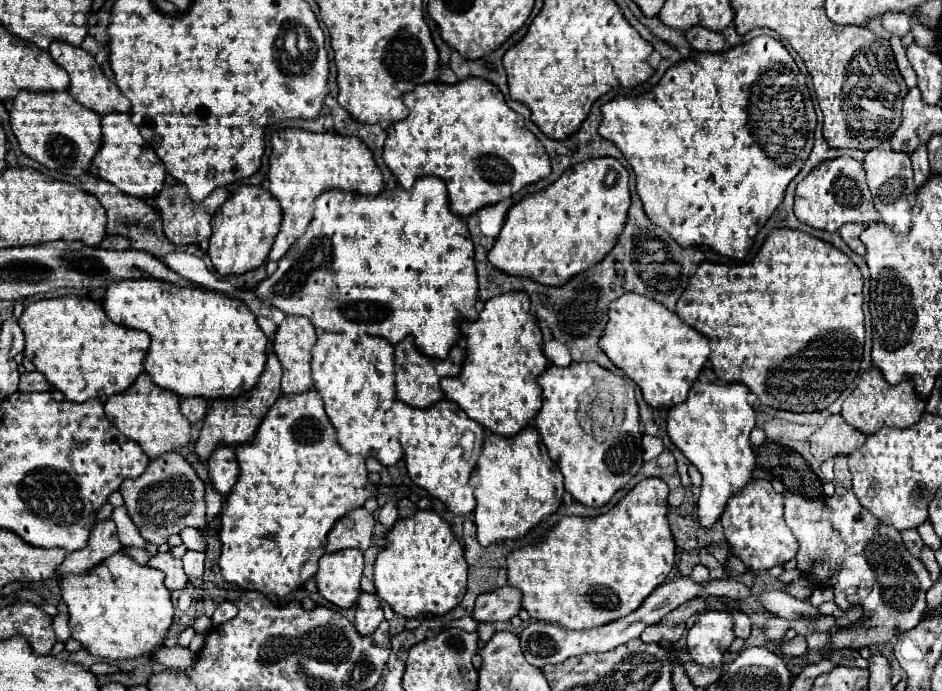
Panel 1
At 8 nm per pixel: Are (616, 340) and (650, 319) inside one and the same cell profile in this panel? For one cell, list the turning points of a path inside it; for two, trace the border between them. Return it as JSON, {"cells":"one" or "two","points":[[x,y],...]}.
{"cells":"one","points":[[630,325]]}

